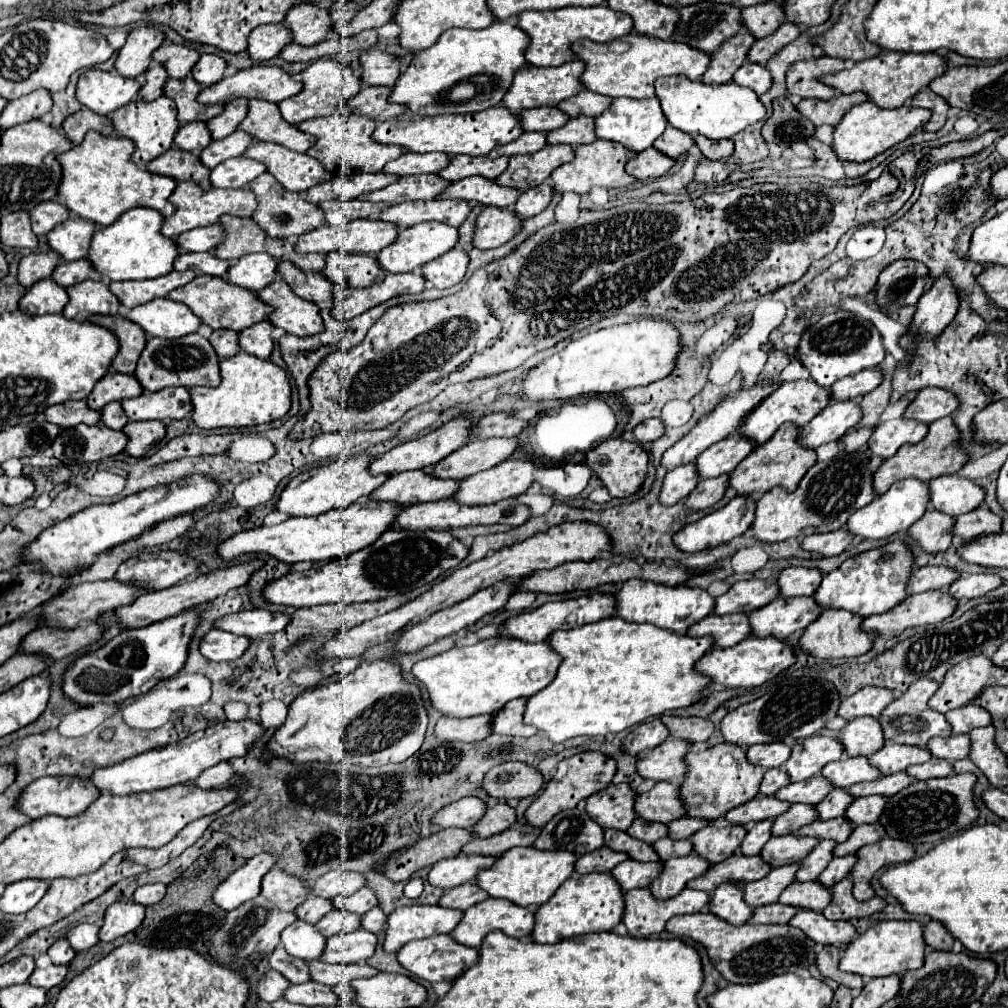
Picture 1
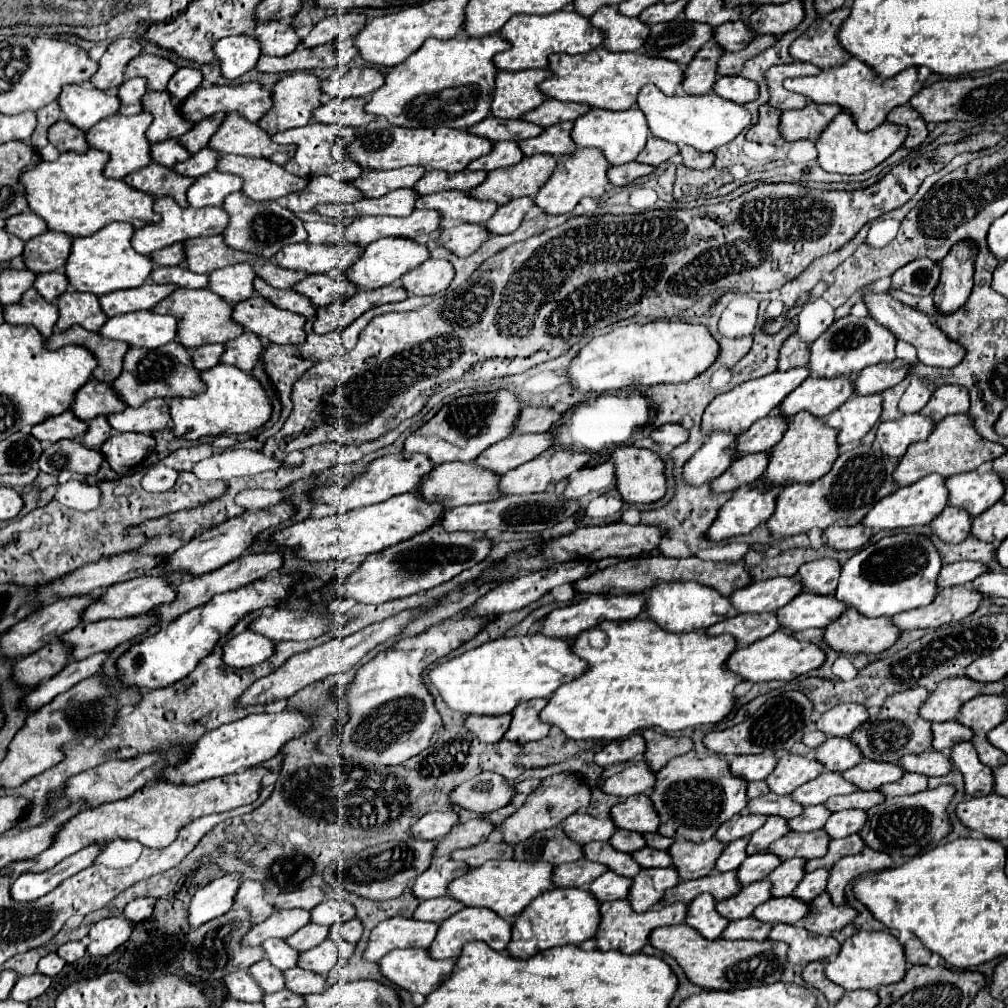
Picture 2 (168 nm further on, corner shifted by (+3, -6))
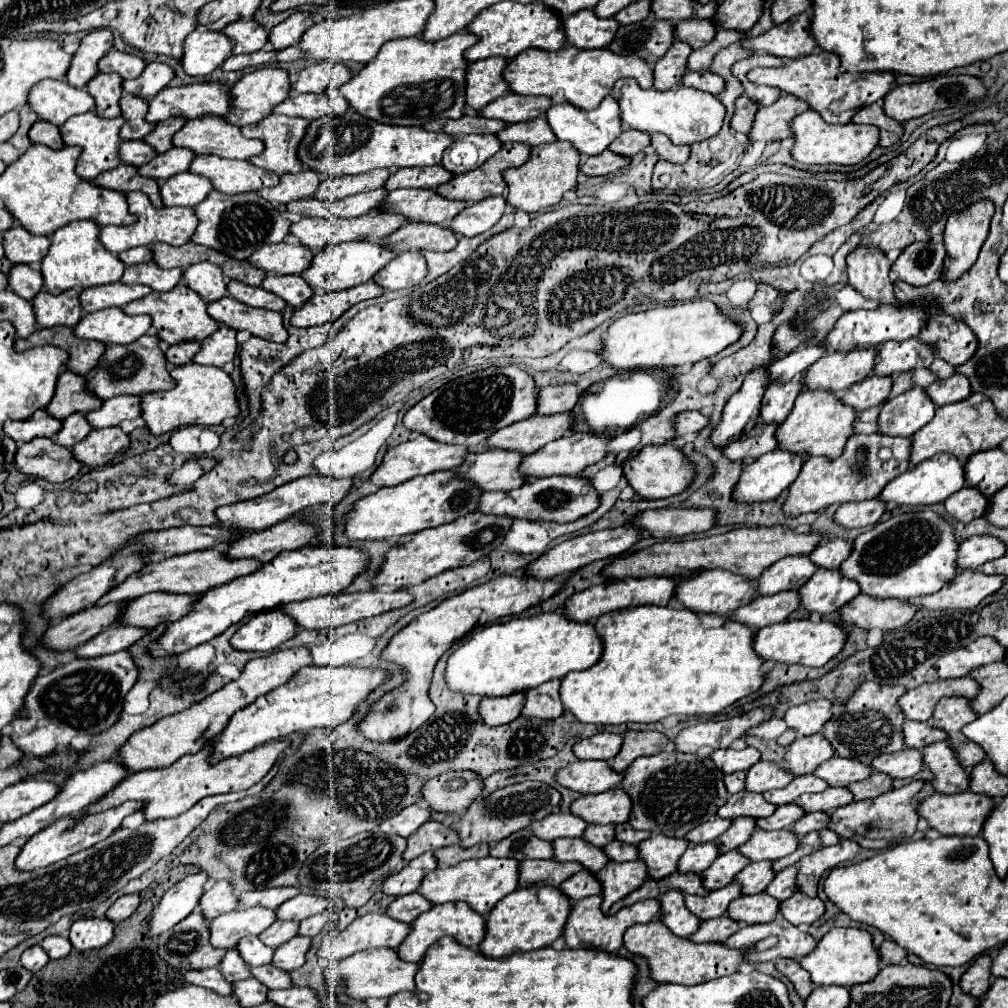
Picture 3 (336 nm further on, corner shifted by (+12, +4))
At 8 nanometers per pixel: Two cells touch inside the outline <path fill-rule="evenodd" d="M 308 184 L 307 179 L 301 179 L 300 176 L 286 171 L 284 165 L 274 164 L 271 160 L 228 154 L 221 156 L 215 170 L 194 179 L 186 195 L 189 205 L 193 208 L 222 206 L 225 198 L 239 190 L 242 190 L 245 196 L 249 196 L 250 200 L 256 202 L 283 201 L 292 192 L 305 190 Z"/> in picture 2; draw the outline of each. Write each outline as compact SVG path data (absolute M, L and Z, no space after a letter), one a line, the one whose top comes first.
M222 155L216 169L240 176L243 194L256 202L283 201L292 192L305 190L309 184L307 179L286 171L284 165L274 164L267 159Z
M217 169L194 179L186 192L189 205L193 208L222 206L232 192L242 190L242 179L230 172Z

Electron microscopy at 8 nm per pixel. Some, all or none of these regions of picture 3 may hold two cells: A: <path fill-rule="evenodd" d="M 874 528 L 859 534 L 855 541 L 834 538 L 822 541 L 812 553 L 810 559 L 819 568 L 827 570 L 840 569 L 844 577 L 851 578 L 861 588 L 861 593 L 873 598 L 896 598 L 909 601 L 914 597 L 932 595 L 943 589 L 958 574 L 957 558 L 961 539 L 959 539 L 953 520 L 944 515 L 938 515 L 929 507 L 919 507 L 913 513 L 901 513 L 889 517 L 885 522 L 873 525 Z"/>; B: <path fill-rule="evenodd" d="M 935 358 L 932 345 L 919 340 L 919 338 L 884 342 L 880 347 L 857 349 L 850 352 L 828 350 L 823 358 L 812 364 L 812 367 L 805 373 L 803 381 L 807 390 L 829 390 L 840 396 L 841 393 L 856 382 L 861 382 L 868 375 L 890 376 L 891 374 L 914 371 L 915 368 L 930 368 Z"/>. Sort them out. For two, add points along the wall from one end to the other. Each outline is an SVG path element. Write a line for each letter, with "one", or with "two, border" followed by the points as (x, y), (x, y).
A: two, border (854, 541), (851, 551), (839, 565), (839, 568)
B: two, border (879, 347), (876, 351), (876, 361), (872, 365), (873, 374)

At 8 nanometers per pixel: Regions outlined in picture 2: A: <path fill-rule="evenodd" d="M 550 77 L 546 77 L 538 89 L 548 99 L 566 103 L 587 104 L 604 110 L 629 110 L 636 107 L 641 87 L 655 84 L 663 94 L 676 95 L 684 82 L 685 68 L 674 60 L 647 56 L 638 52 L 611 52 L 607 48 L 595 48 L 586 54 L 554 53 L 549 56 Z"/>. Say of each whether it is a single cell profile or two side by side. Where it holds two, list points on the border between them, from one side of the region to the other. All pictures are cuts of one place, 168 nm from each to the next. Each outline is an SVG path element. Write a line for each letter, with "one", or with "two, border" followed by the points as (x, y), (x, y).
A: one

